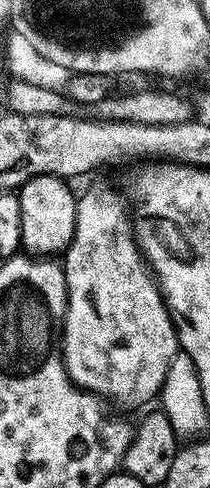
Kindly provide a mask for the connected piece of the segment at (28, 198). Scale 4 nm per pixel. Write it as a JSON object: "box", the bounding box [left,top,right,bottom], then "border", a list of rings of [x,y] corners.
{"box":[19,175,77,259],"border":[[[39,175],[32,177],[19,190],[19,207],[23,211],[21,249],[38,259],[64,254],[75,235],[77,197],[69,190],[70,182],[60,177]]]}

